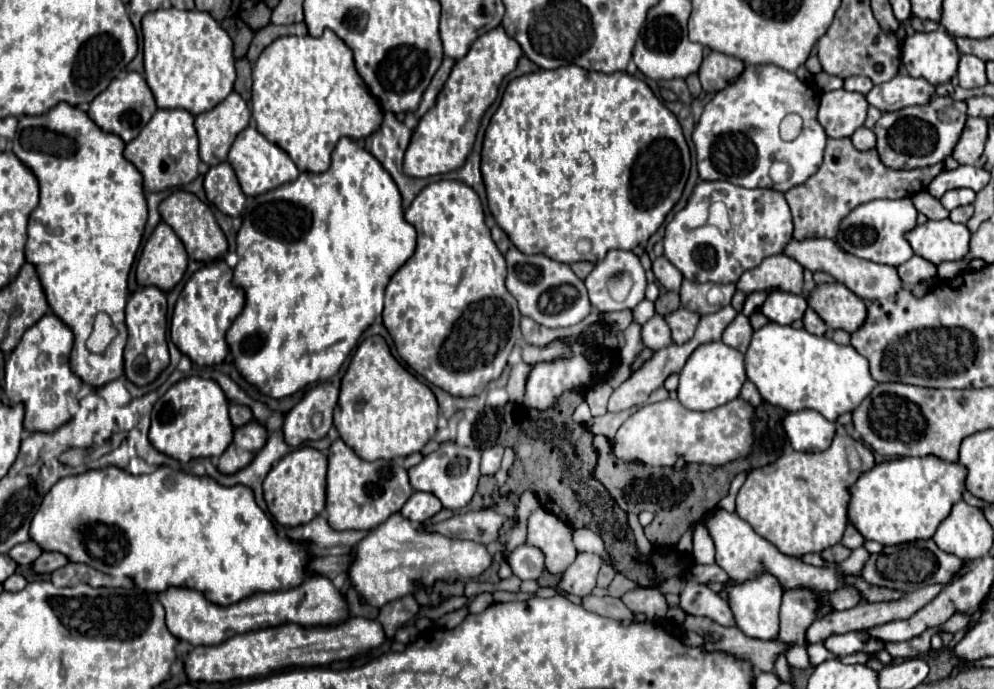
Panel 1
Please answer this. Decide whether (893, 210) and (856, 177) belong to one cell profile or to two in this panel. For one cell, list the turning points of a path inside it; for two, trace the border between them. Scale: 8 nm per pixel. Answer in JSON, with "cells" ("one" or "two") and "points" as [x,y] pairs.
{"cells":"two","points":[[833,239],[837,235],[842,219],[852,209],[876,199],[903,199]]}

